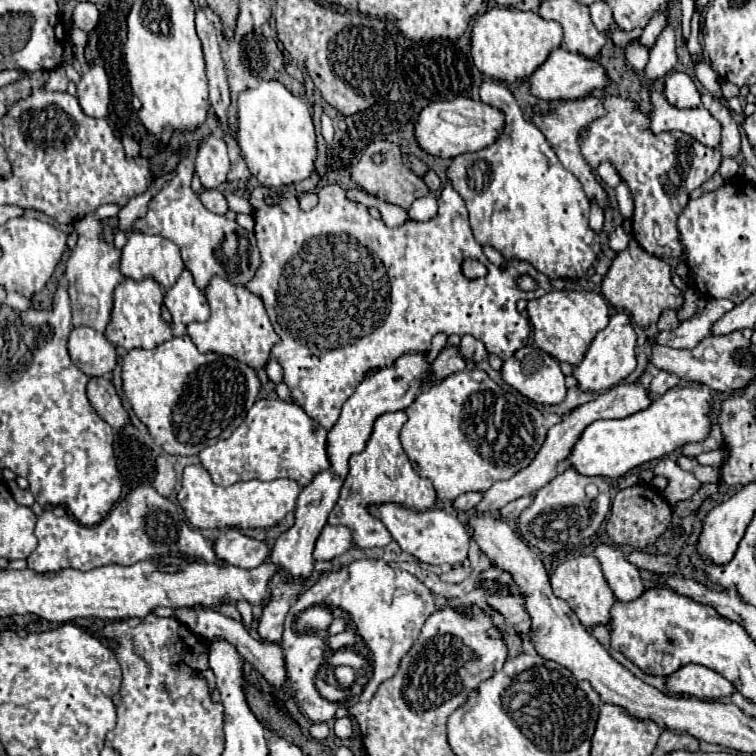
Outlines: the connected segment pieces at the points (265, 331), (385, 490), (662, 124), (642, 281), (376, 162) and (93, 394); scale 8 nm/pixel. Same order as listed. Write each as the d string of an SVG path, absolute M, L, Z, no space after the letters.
M214 276L210 280L206 288L206 298L212 312L210 318L206 322L188 324L188 336L198 346L198 350L234 356L236 360L252 368L264 368L270 358L270 348L280 338L268 320L262 298L252 294L246 286L236 286L222 276Z
M404 410L398 412L386 412L376 418L374 430L370 440L366 442L366 448L360 454L350 456L350 472L342 486L340 498L330 512L328 524L342 524L352 532L354 544L360 548L374 548L374 546L386 546L392 538L382 522L372 518L368 514L370 504L382 504L382 502L398 502L402 506L414 508L414 510L426 510L436 504L436 490L428 478L418 476L414 470L408 454L404 452L400 444L400 428L408 420Z
M660 92L650 94L650 132L662 134L680 130L694 140L702 142L704 146L718 146L720 144L720 124L712 114L704 108L690 108L678 110Z
M634 238L628 248L618 252L612 260L608 274L602 278L602 294L614 308L630 314L630 318L642 328L658 322L666 308L678 310L682 306L682 294L670 280L670 266L664 260L646 254Z
M376 140L376 142L368 144L362 151L359 161L350 166L350 174L352 182L356 182L368 194L372 194L384 202L396 204L404 210L410 210L414 200L430 194L424 180L418 178L416 174L412 174L412 170L402 162L402 152L400 152L398 144L389 140Z
M90 378L88 398L94 410L100 414L100 418L106 420L114 430L122 430L128 426L130 422L128 412L122 406L122 400L118 392L114 390L110 378Z

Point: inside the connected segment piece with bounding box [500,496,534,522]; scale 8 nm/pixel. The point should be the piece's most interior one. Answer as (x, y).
(511, 511)

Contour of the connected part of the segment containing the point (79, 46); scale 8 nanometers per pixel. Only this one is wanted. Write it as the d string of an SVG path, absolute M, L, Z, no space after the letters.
M72 28L70 30L70 40L74 42L74 46L76 46L76 52L82 56L82 52L84 52L84 46L86 46L86 40L88 40L88 34L84 32L84 30L80 30L80 28Z

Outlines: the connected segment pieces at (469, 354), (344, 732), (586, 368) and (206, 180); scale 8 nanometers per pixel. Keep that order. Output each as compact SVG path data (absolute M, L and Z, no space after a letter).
M462 336L462 342L460 342L460 350L464 354L466 360L474 360L474 362L480 362L486 358L486 348L480 340L476 340L474 336Z
M344 716L342 718L337 718L334 724L334 734L338 736L338 738L342 738L342 740L346 740L346 738L350 738L352 736L352 722L350 722L350 718L348 716Z
M622 312L614 314L608 326L596 334L582 362L572 366L572 376L578 380L578 388L582 392L604 392L620 384L620 380L626 380L636 368L634 346L636 346L636 332L630 326L630 318Z
M208 136L196 156L196 174L204 188L218 188L226 182L230 170L230 160L226 152L226 142L216 136Z

